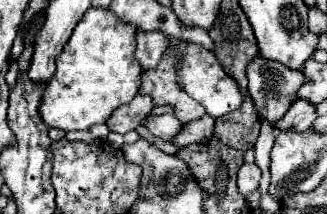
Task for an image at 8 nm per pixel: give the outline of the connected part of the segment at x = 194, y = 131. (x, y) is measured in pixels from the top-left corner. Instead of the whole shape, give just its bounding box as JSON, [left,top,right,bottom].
[172,115,216,147]

